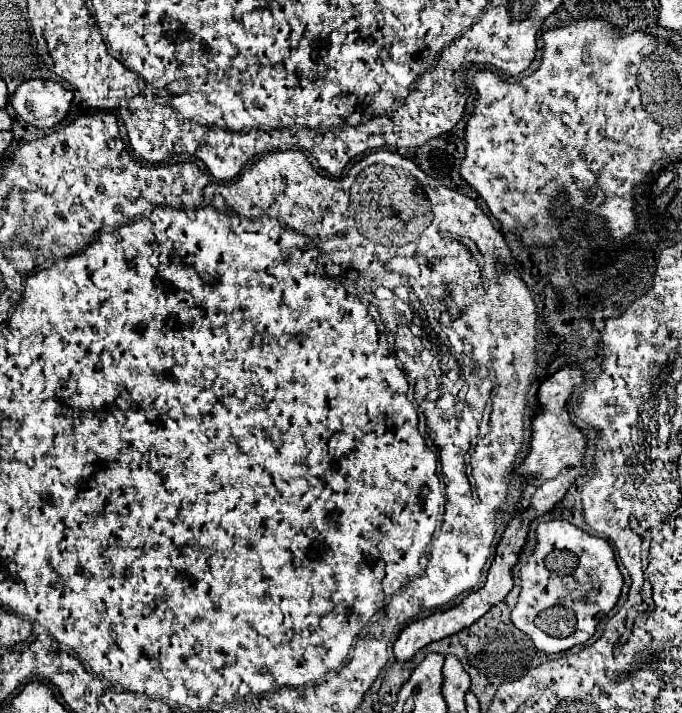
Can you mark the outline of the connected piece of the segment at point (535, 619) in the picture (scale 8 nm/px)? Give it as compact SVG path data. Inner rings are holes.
M565 520L541 522L535 540L533 554L519 570L521 594L511 612L511 622L533 640L537 650L563 654L595 634L599 620L619 600L623 576L607 540L591 536Z

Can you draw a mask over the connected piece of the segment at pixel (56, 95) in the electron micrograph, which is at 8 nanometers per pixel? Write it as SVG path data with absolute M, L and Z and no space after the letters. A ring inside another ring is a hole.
M25 80L17 86L11 104L21 120L37 128L51 128L67 116L73 92L51 80Z

